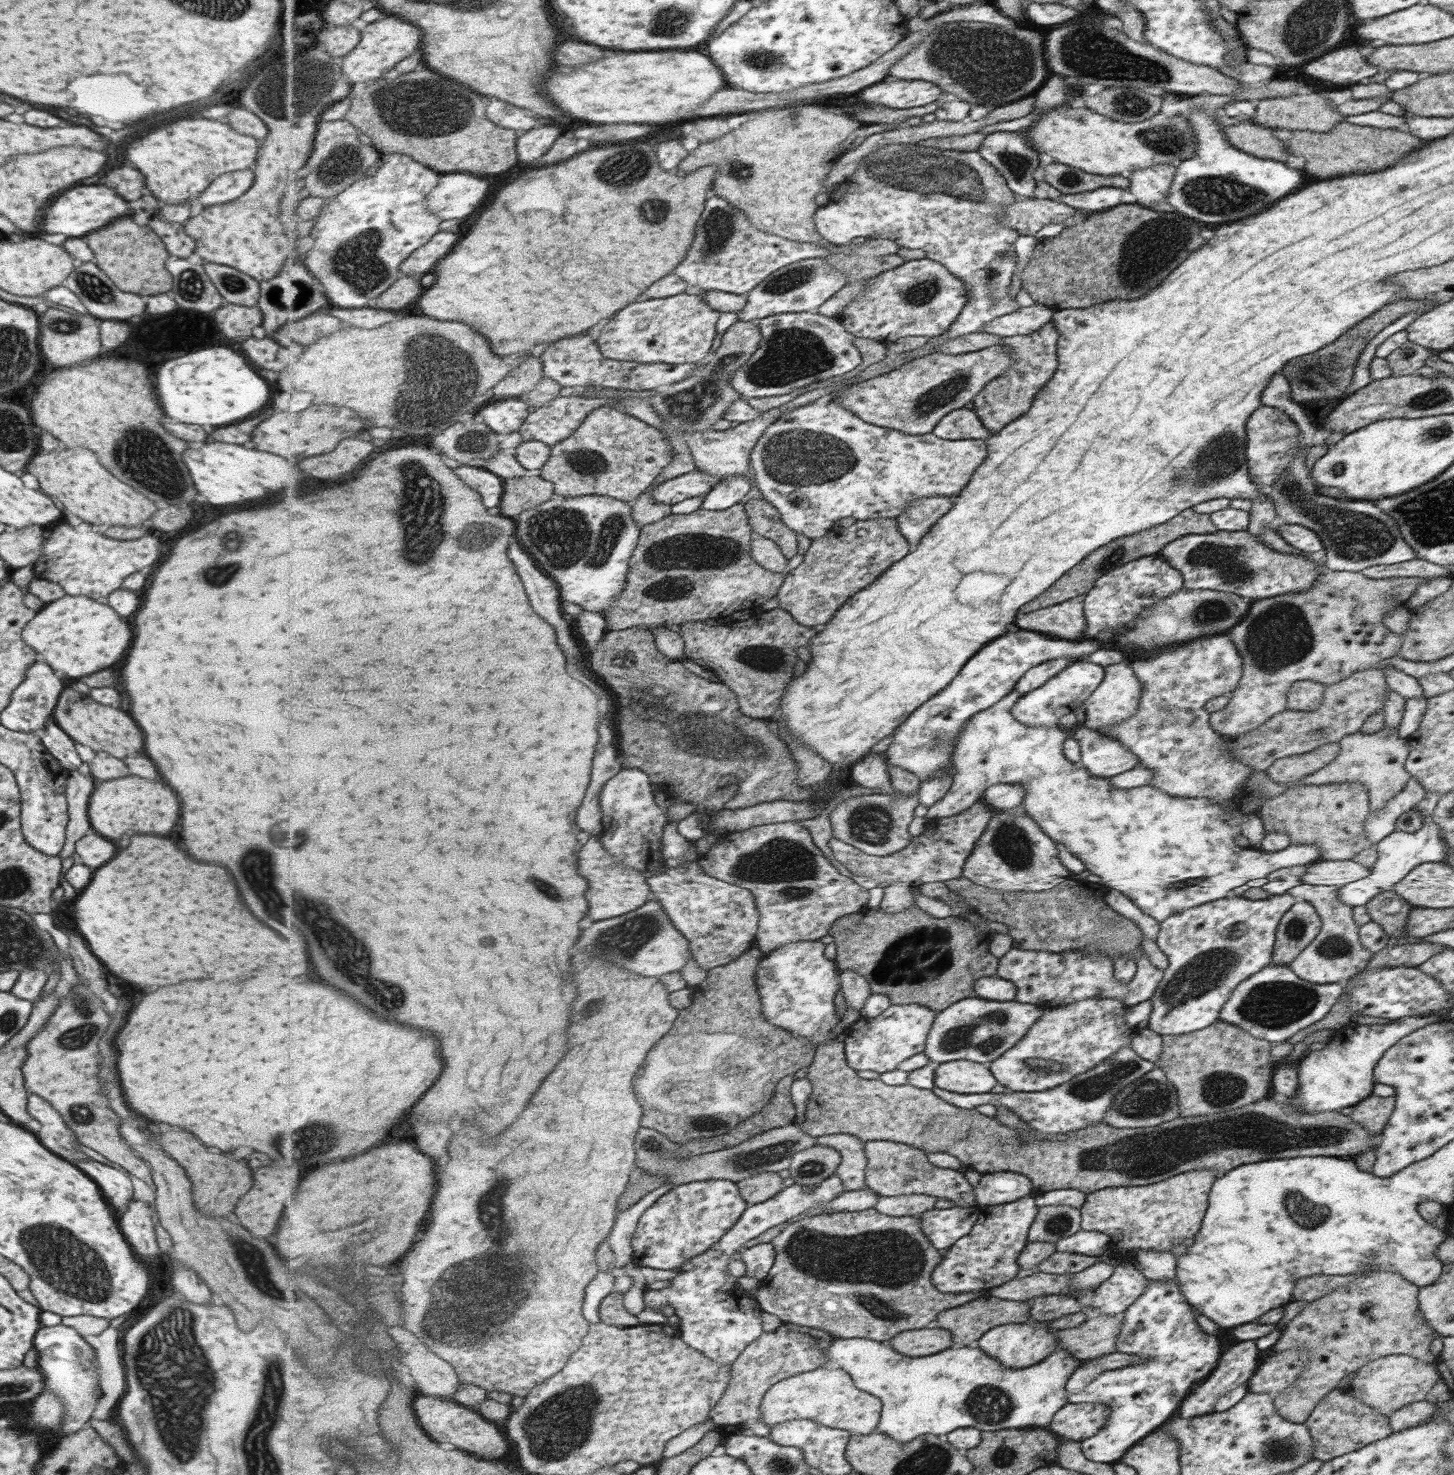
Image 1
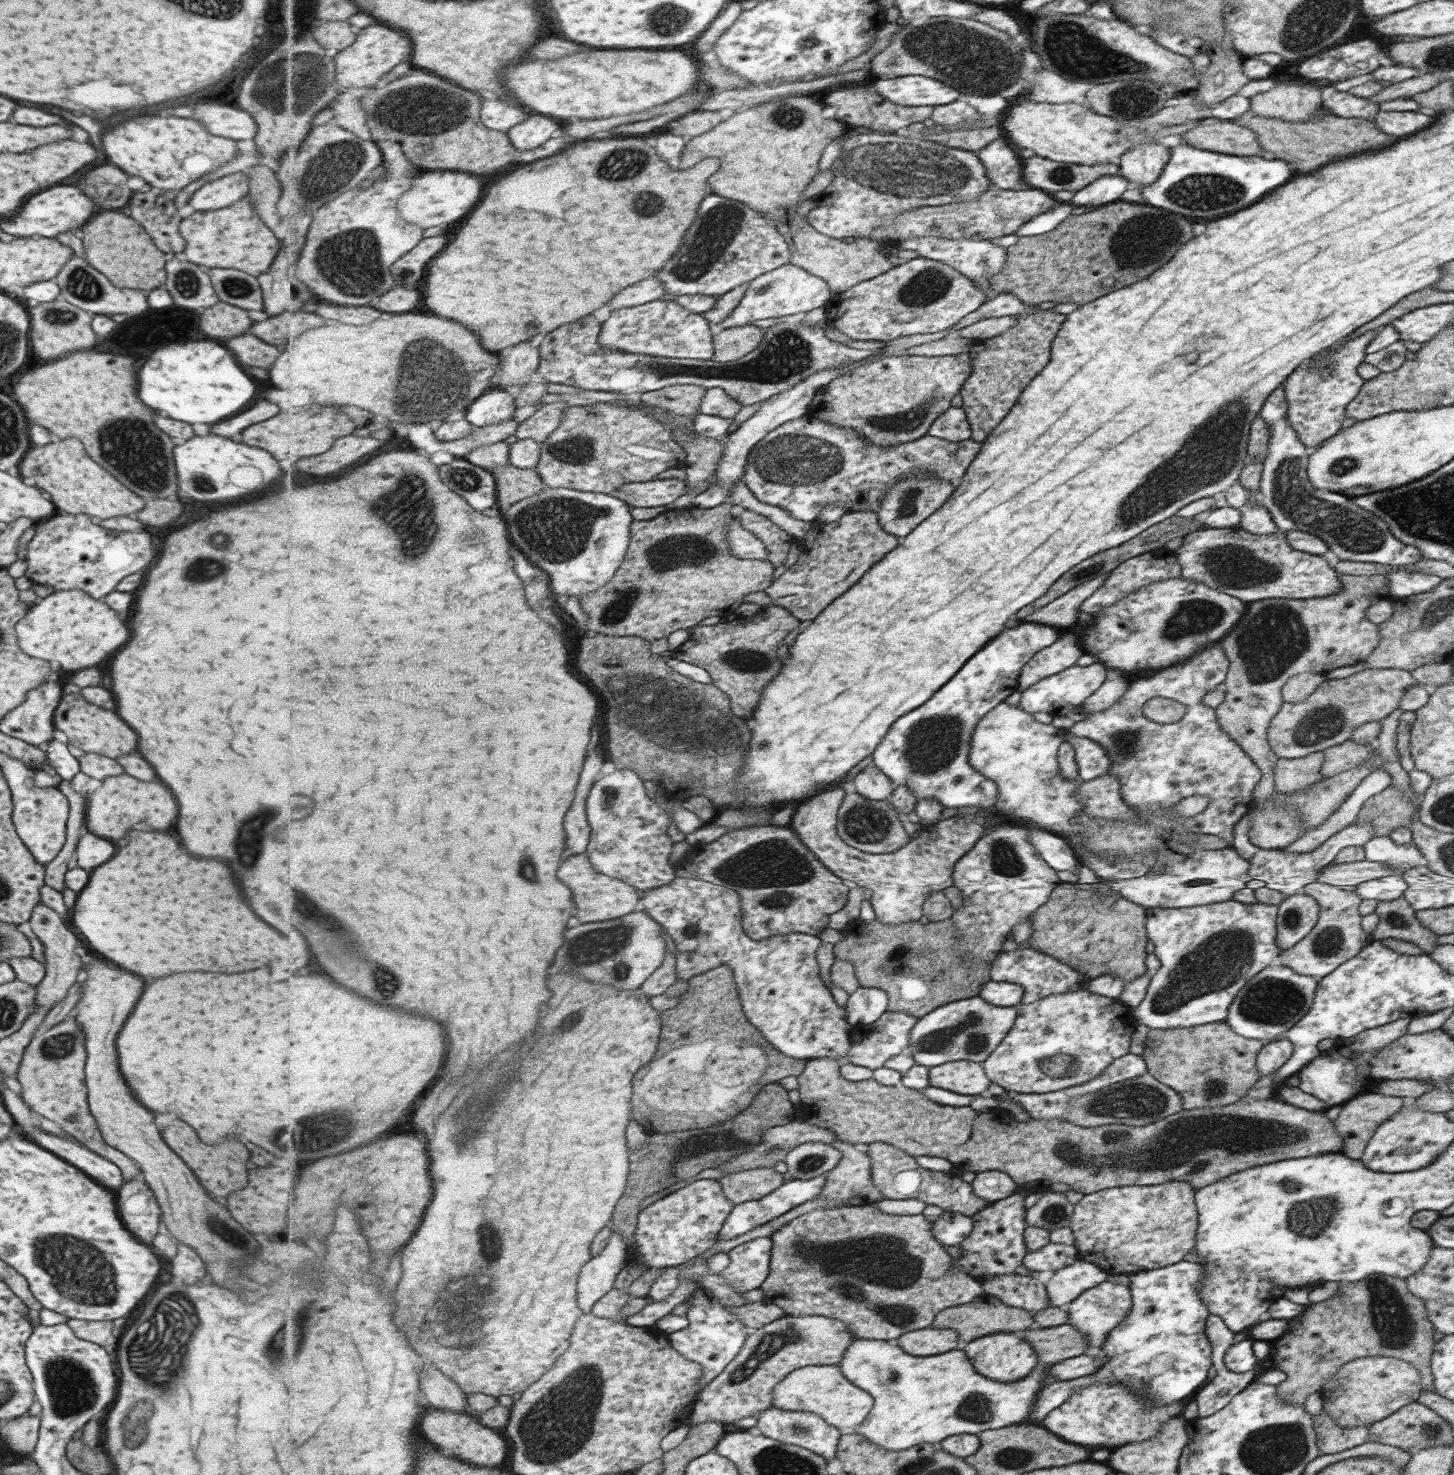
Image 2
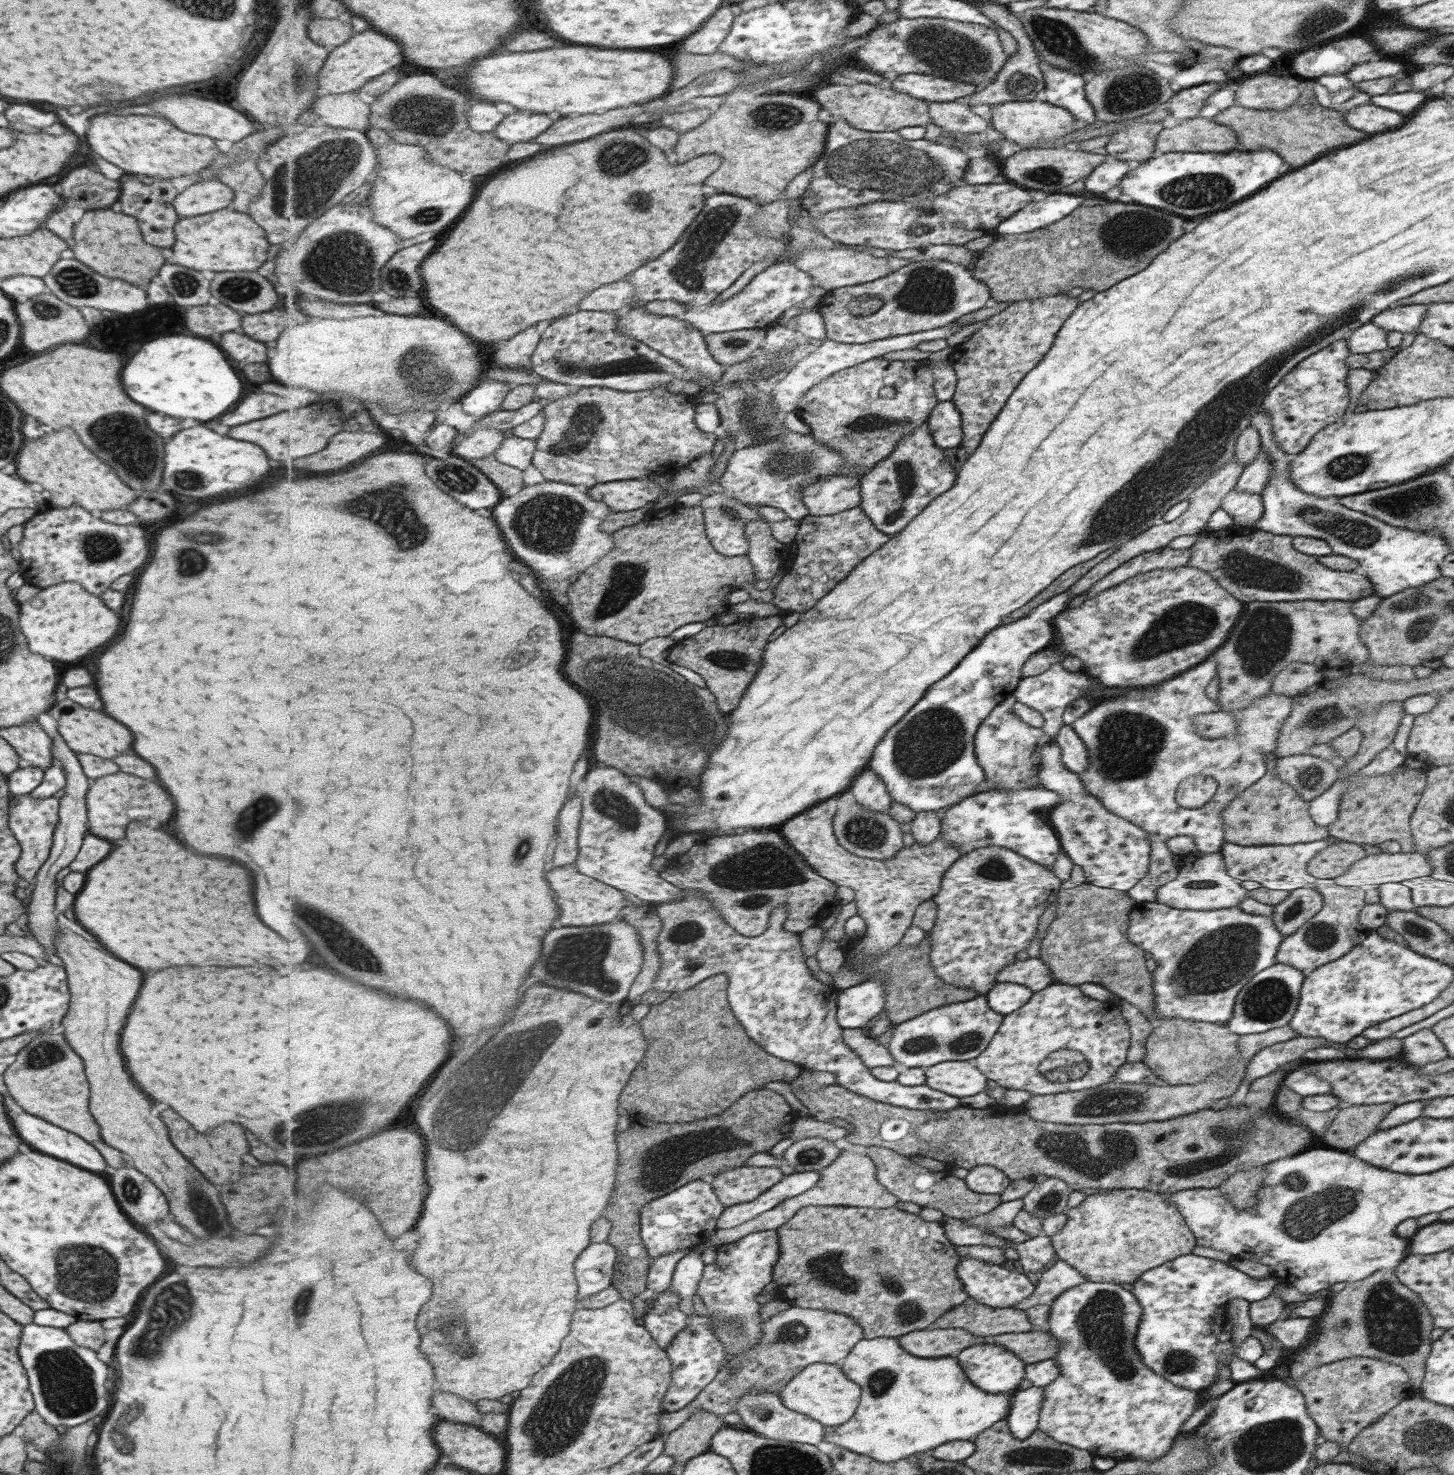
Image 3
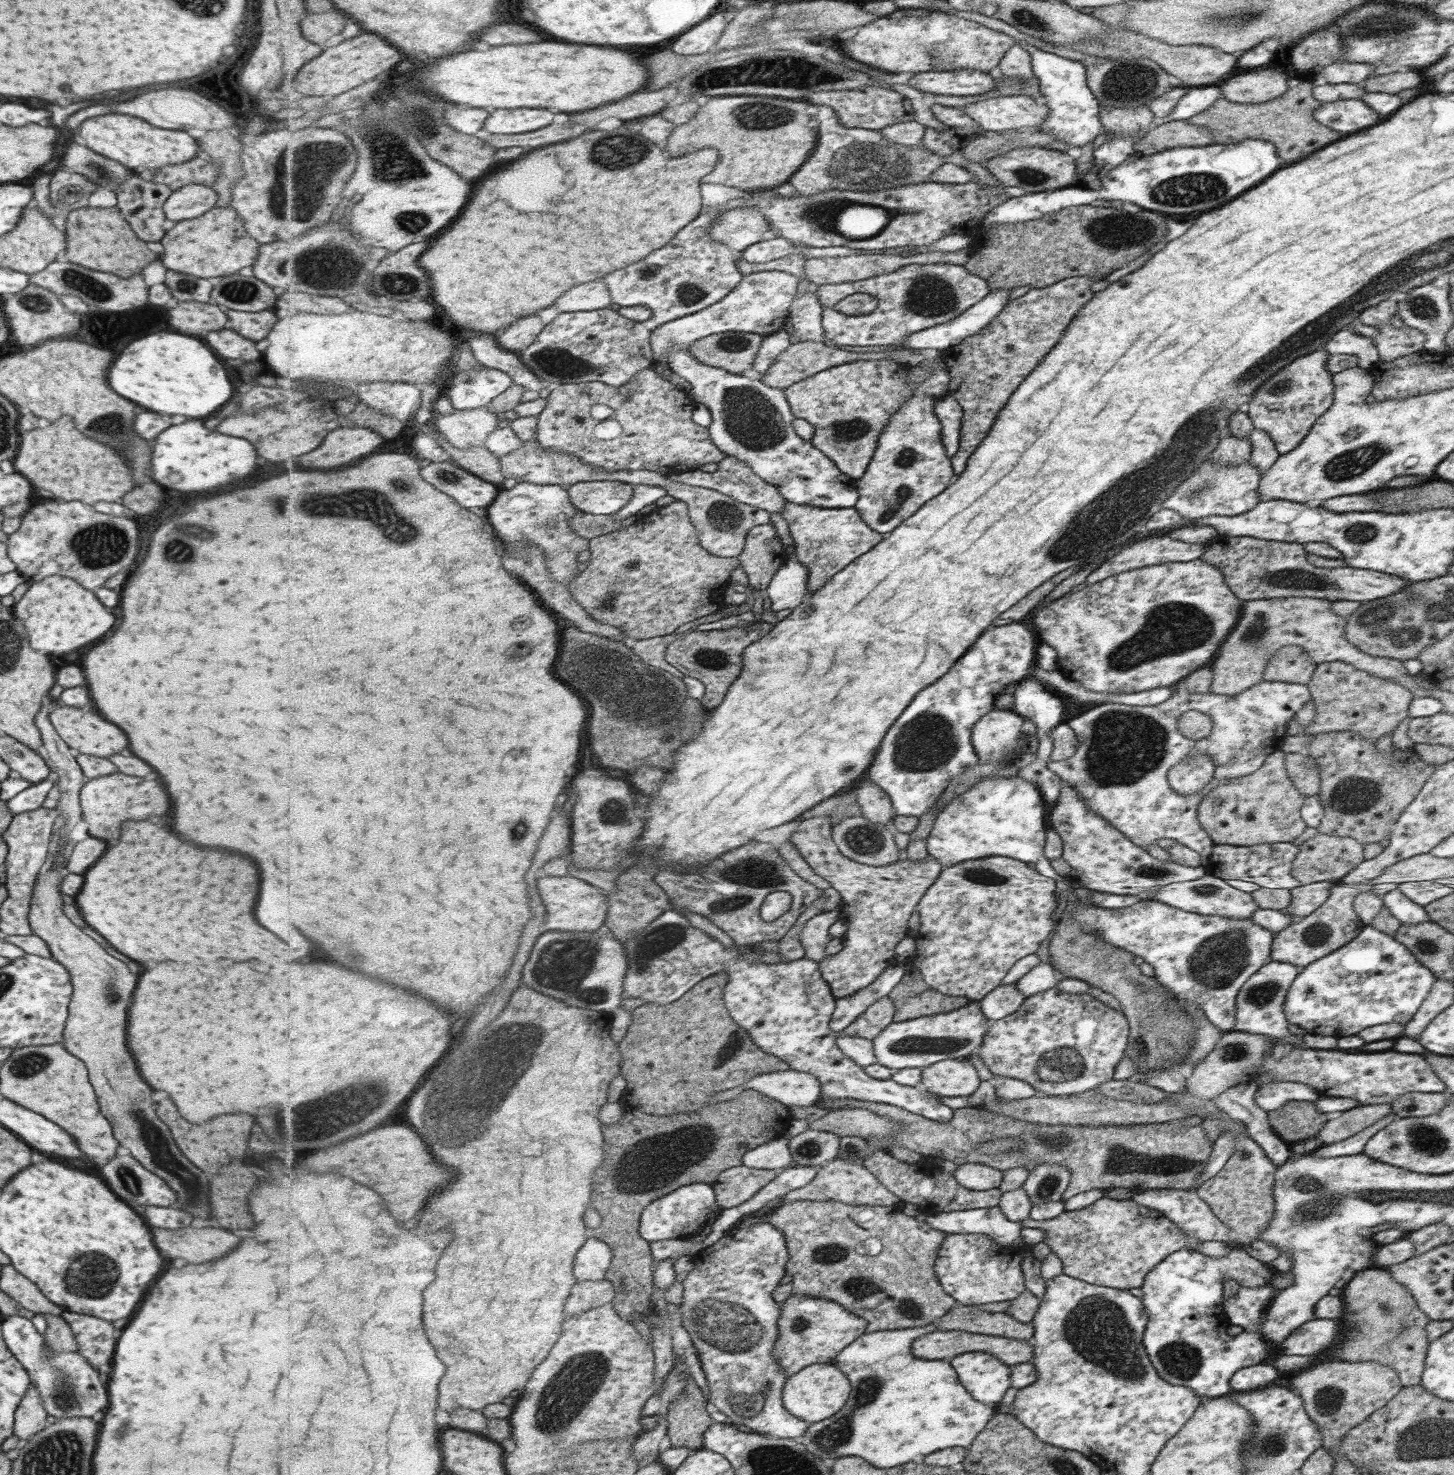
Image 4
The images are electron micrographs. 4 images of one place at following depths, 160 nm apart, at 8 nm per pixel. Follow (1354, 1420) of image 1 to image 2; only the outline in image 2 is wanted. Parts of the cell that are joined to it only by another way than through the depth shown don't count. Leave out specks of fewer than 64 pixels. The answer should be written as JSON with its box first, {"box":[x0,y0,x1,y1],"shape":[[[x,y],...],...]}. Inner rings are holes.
{"box":[1313,1409,1368,1454],"shape":[[[1323,1409],[1313,1415],[1313,1424],[1317,1435],[1317,1444],[1321,1454],[1335,1454],[1368,1441],[1368,1427],[1341,1428],[1328,1412]]]}

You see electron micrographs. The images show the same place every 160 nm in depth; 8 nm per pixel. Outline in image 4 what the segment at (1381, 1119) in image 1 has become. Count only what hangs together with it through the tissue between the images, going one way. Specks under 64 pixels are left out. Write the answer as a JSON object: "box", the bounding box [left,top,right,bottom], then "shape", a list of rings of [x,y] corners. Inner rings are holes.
{"box":[1318,1103,1390,1144],"shape":[[[1389,1103],[1359,1105],[1351,1108],[1351,1110],[1341,1113],[1339,1118],[1327,1121],[1318,1132],[1319,1138],[1324,1144],[1333,1144],[1345,1140],[1362,1132],[1371,1124],[1375,1124],[1383,1116],[1390,1114],[1390,1108]]]}

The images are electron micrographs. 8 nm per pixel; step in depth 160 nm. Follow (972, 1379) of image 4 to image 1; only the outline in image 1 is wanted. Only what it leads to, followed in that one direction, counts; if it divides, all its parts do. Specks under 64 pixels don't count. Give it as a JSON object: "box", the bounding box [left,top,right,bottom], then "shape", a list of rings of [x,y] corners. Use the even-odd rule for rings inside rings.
{"box":[979,1324,1058,1369],"shape":[[[1005,1324],[991,1328],[980,1336],[979,1348],[989,1352],[989,1356],[997,1359],[1004,1367],[1018,1369],[1039,1363],[1052,1354],[1058,1346],[1054,1331],[1049,1327],[1035,1328],[1033,1324]]]}

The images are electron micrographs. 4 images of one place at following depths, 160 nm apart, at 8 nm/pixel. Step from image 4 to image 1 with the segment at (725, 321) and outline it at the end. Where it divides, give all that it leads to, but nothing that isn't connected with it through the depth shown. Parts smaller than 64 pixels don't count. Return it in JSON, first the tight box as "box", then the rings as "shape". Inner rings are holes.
{"box":[738,257,848,322],"shape":[[[820,257],[788,264],[777,269],[777,272],[773,272],[764,282],[749,292],[748,303],[738,314],[739,321],[758,322],[779,313],[816,312],[822,304],[837,294],[847,283],[848,280],[841,269],[830,265]]]}

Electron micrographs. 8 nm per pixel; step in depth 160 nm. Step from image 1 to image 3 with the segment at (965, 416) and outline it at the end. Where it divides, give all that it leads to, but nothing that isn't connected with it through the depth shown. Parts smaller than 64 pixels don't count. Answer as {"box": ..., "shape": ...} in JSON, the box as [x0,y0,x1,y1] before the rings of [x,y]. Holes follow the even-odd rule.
{"box":[928,401,963,449],"shape":[[[940,401],[928,425],[936,443],[943,449],[957,447],[963,442],[963,420],[952,401]]]}

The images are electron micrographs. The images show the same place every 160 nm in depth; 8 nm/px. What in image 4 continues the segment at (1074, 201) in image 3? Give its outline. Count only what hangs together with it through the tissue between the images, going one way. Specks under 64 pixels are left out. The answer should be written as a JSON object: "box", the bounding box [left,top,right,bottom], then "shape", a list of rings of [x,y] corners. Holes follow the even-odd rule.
{"box":[980,140,1285,230],"shape":[[[1245,140],[1245,142],[1234,142],[1233,144],[1214,143],[1215,146],[1176,146],[1175,148],[1167,149],[1153,155],[1132,154],[1117,167],[1113,167],[1109,172],[1100,176],[1101,189],[1091,190],[1061,190],[1055,189],[1049,191],[1047,202],[1051,210],[1039,210],[1039,208],[1023,208],[1023,206],[1015,206],[1015,200],[1006,200],[997,206],[994,206],[991,211],[987,212],[980,222],[984,230],[995,225],[1009,225],[1009,223],[1019,223],[1025,221],[1036,220],[1044,214],[1051,214],[1063,208],[1071,206],[1091,205],[1099,201],[1109,200],[1110,202],[1123,202],[1125,206],[1131,208],[1131,204],[1141,206],[1145,210],[1151,212],[1165,212],[1173,220],[1187,221],[1196,219],[1205,210],[1217,208],[1229,200],[1233,200],[1235,196],[1243,194],[1245,190],[1257,186],[1261,180],[1265,180],[1269,174],[1273,174],[1277,168],[1285,166],[1283,160],[1275,154],[1276,148],[1273,144],[1265,142],[1265,140]]]}

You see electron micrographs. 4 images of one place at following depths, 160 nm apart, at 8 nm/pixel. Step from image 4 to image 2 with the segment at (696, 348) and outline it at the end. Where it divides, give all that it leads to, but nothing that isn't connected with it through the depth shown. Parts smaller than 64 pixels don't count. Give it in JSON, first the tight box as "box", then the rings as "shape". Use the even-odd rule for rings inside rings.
{"box":[714,325,765,362],"shape":[[[745,325],[721,330],[714,336],[716,345],[714,359],[719,362],[742,359],[750,352],[755,351],[764,338],[765,330],[759,326]]]}

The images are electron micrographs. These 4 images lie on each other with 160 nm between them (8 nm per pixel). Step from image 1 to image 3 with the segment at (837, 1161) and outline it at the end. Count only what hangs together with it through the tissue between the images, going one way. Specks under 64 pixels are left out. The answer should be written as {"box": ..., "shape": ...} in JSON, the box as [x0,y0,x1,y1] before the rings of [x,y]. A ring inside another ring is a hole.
{"box":[783,1137,842,1172],"shape":[[[807,1137],[795,1141],[783,1154],[785,1162],[796,1172],[821,1172],[831,1166],[842,1153],[833,1141]]]}

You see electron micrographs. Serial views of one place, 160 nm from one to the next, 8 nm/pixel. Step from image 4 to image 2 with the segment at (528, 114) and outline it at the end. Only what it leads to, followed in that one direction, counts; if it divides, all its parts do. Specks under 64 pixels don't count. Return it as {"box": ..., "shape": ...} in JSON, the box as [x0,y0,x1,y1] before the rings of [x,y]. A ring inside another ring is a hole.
{"box":[508,116,563,152],"shape":[[[533,116],[527,122],[517,124],[508,136],[512,143],[518,148],[519,152],[523,150],[535,150],[543,146],[547,140],[559,138],[563,134],[561,126],[553,122],[547,116]]]}

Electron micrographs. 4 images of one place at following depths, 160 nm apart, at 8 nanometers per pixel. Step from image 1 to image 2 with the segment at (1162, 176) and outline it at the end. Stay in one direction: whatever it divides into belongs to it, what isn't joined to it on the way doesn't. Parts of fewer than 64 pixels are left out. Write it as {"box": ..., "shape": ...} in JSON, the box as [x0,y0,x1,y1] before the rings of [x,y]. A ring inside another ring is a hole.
{"box":[1117,142,1169,186],"shape":[[[1142,142],[1130,146],[1119,160],[1117,173],[1135,186],[1153,184],[1167,164],[1169,152],[1159,142]]]}

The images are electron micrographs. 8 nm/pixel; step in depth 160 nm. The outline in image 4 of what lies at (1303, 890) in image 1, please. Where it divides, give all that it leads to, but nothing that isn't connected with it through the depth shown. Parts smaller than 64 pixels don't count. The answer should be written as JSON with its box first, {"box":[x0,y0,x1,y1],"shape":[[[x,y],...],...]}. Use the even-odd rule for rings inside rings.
{"box":[1271,881,1365,967],"shape":[[[1338,881],[1329,888],[1327,898],[1302,919],[1299,919],[1285,929],[1281,929],[1273,938],[1271,946],[1271,960],[1285,961],[1297,967],[1307,967],[1315,960],[1319,960],[1329,953],[1349,943],[1360,934],[1365,924],[1356,915],[1353,905],[1354,899],[1358,895],[1358,890],[1349,884]]]}

